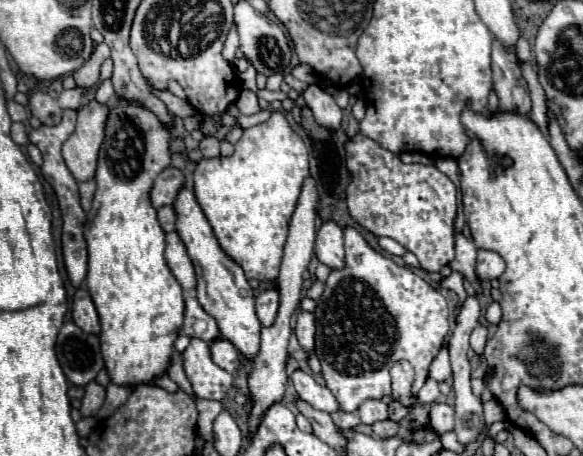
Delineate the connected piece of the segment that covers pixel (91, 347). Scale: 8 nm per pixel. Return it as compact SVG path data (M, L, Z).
M66 322L60 328L56 356L66 378L76 386L86 386L104 368L98 336L84 334L74 322Z

